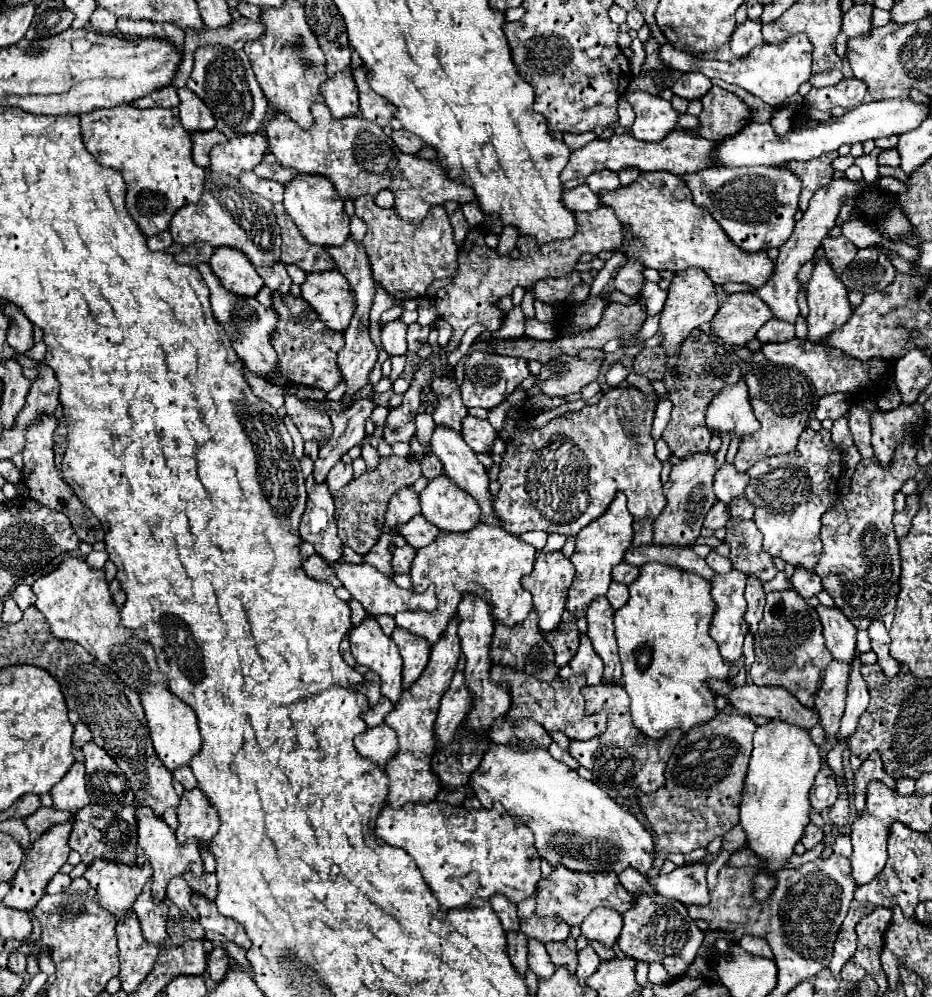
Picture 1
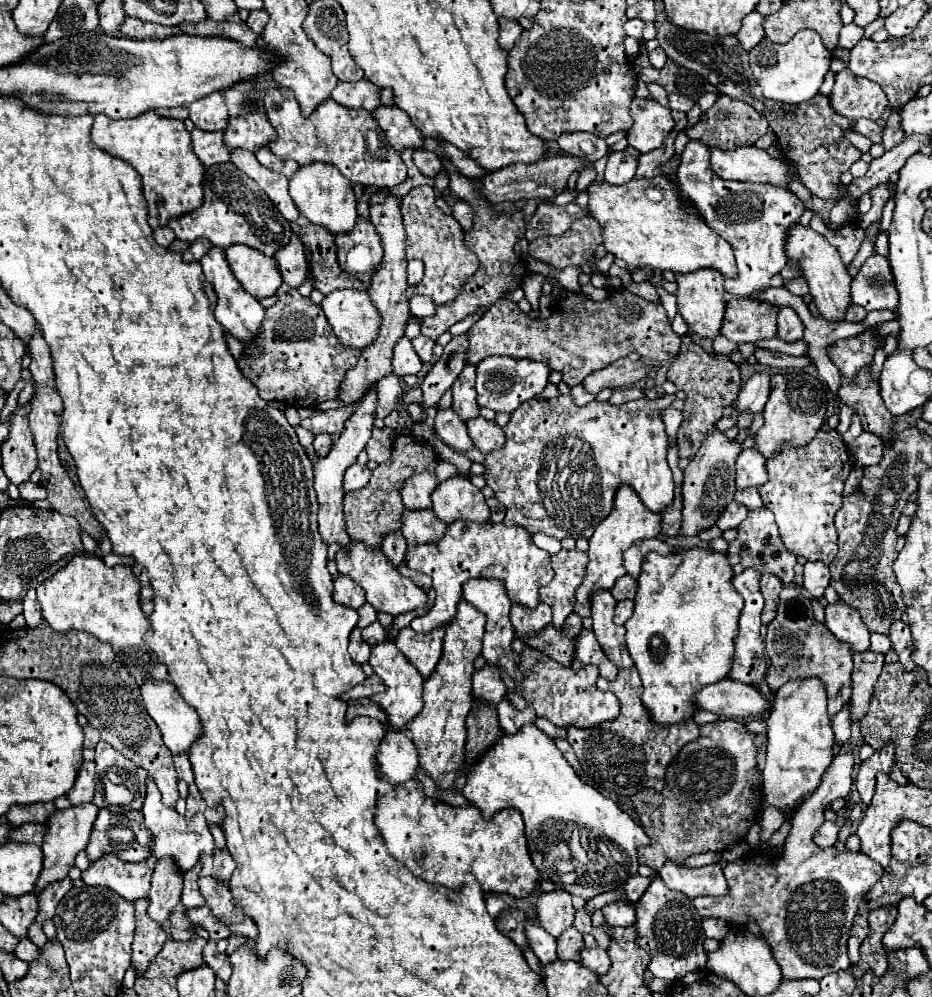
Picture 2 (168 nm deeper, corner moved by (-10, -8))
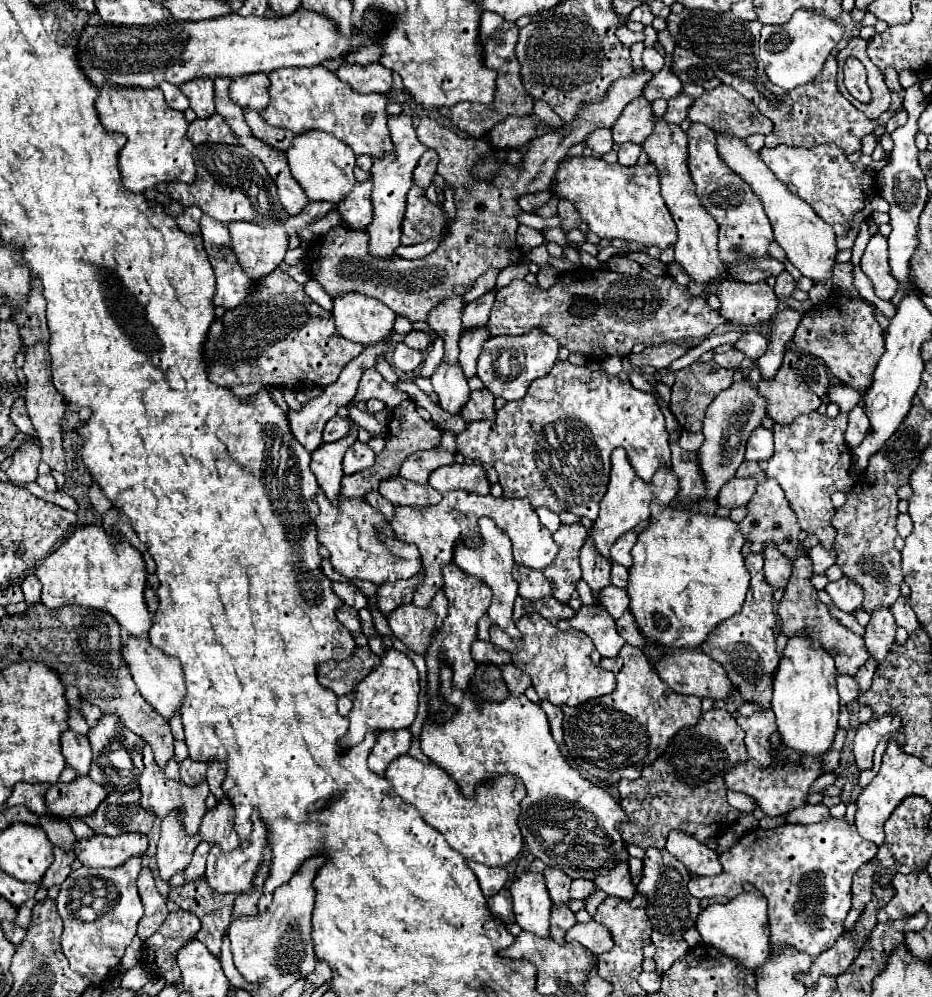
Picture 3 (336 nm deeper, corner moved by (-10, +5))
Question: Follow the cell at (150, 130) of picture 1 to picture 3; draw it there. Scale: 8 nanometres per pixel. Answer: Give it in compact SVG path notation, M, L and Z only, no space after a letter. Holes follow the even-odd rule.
M102 86L100 96L96 98L96 110L100 122L110 132L124 132L128 136L126 146L122 148L118 168L122 176L122 184L130 192L144 192L158 182L184 180L194 182L196 166L192 158L194 144L186 138L188 122L182 112L172 110L160 88L118 88L118 86Z

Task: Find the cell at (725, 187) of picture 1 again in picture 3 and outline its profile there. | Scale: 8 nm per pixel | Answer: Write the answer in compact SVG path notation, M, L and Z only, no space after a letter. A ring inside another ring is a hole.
M692 124L688 130L688 166L692 180L696 184L696 196L710 212L710 216L718 222L720 226L720 238L718 238L718 252L722 264L738 264L748 262L746 258L750 256L752 260L764 256L768 252L768 244L774 240L772 236L772 226L764 214L764 206L758 200L758 196L750 190L746 182L742 182L730 168L718 158L716 152L716 134L704 126L704 124ZM740 246L740 252L734 252L734 248Z

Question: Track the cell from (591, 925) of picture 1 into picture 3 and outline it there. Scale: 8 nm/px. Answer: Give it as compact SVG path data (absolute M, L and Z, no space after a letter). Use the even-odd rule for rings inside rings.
M618 862L618 866L614 866L614 870L610 870L610 874L598 876L592 882L600 890L604 890L608 896L616 896L616 898L624 898L624 900L630 900L634 896L634 890L636 890L632 886L628 862Z

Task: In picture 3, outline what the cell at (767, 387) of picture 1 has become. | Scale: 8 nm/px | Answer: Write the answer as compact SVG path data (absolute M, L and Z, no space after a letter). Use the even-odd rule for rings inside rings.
M786 350L784 362L774 378L762 378L758 382L760 394L764 394L768 400L768 416L772 416L778 424L790 424L794 422L796 416L818 410L818 406L822 404L828 392L828 386L830 386L830 378L824 362L810 354L792 352L792 350Z

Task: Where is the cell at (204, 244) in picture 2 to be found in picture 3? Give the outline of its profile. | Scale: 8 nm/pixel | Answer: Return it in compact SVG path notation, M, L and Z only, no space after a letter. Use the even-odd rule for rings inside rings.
M190 206L190 208L184 208L184 212L180 216L176 216L176 224L186 234L198 234L200 216L202 216L202 210L198 210L198 206Z

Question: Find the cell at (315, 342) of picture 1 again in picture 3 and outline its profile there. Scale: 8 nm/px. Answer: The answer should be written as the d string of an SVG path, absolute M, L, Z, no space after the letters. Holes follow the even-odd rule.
M274 270L254 282L254 294L242 306L226 310L222 318L212 322L204 344L204 358L208 378L218 386L264 382L300 392L336 382L342 366L362 350L362 344L348 342L338 334L334 316L312 302L302 284L286 272Z

